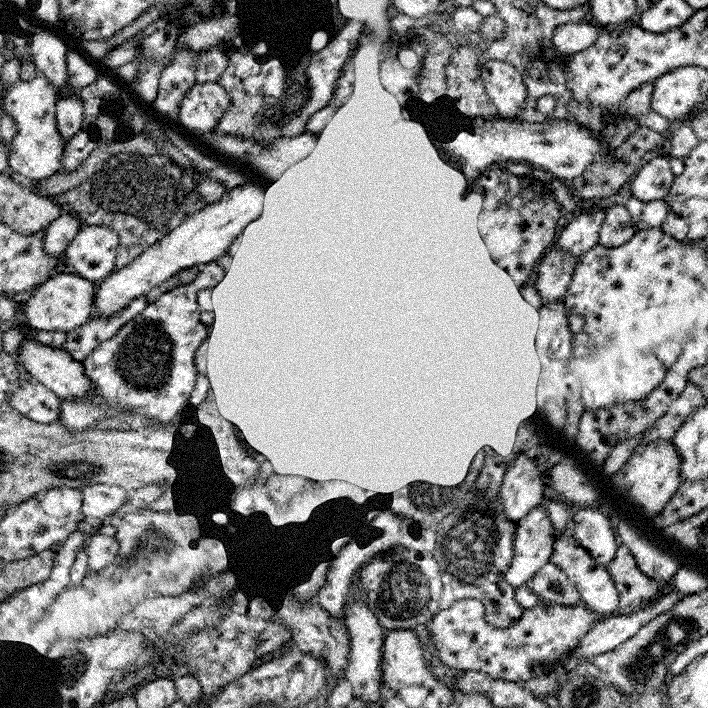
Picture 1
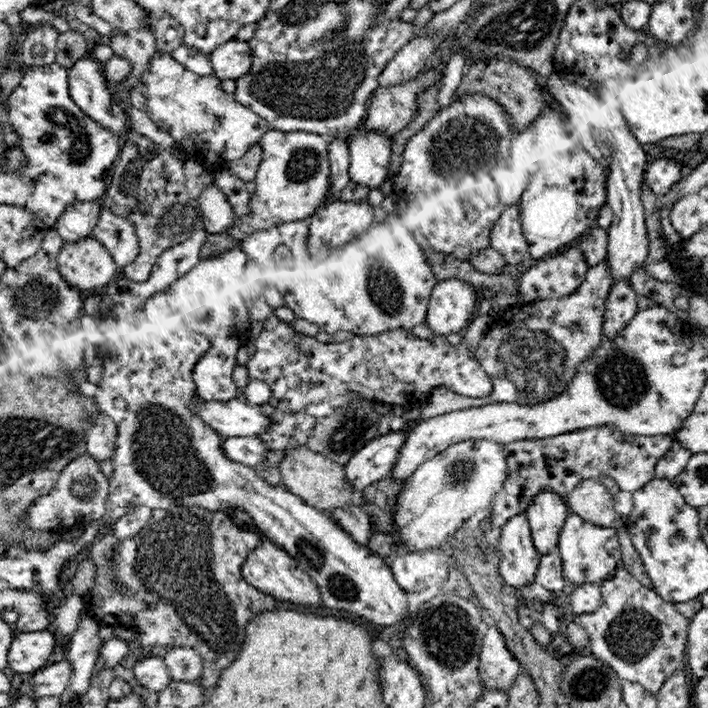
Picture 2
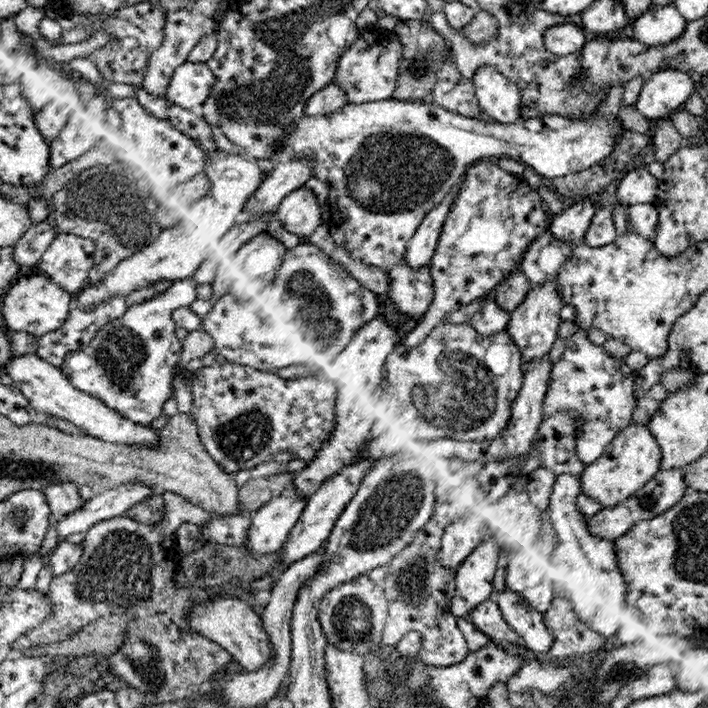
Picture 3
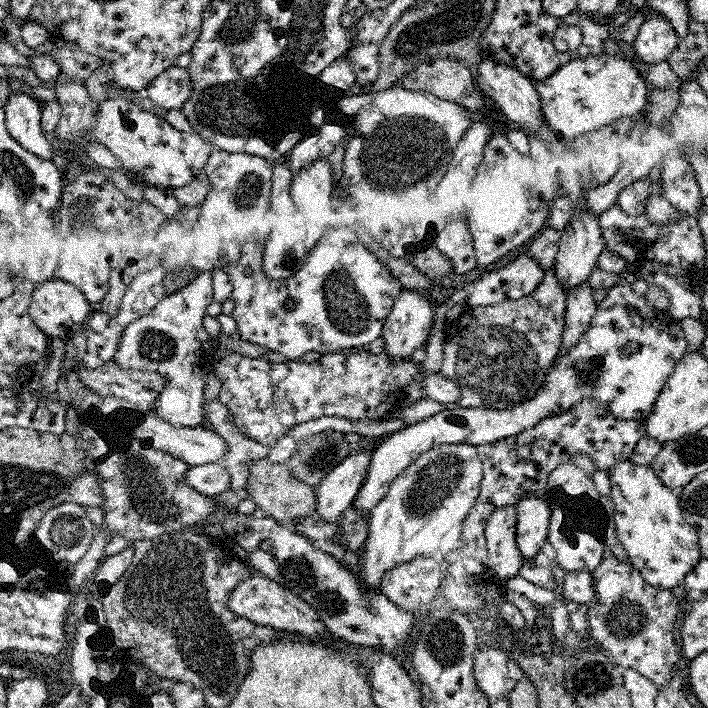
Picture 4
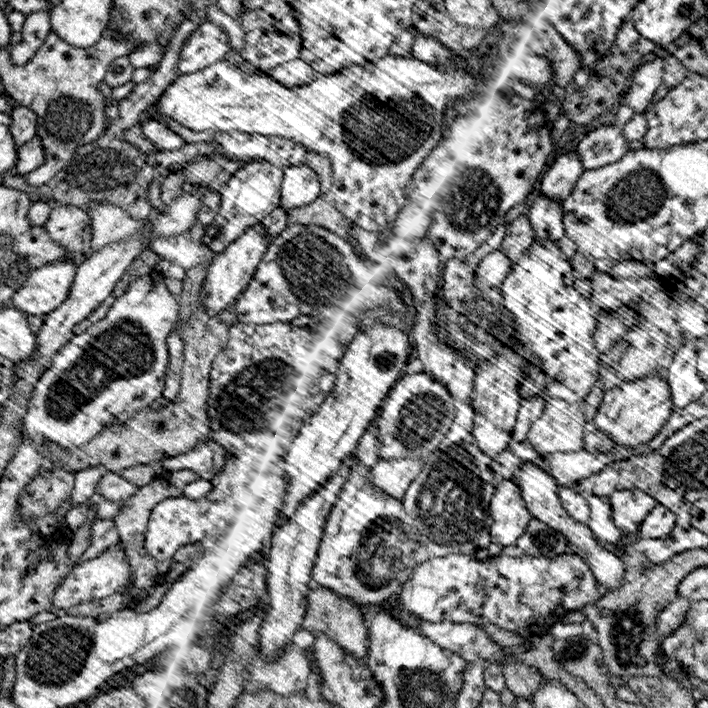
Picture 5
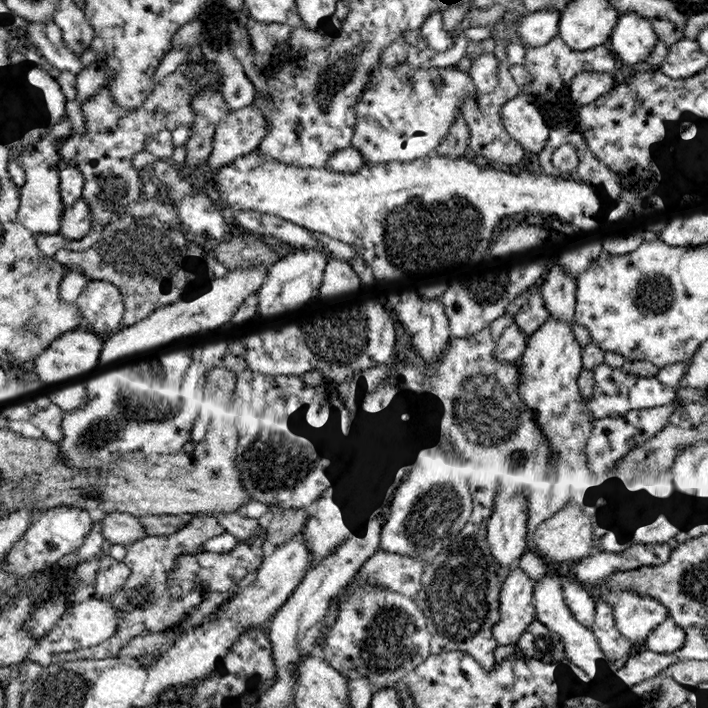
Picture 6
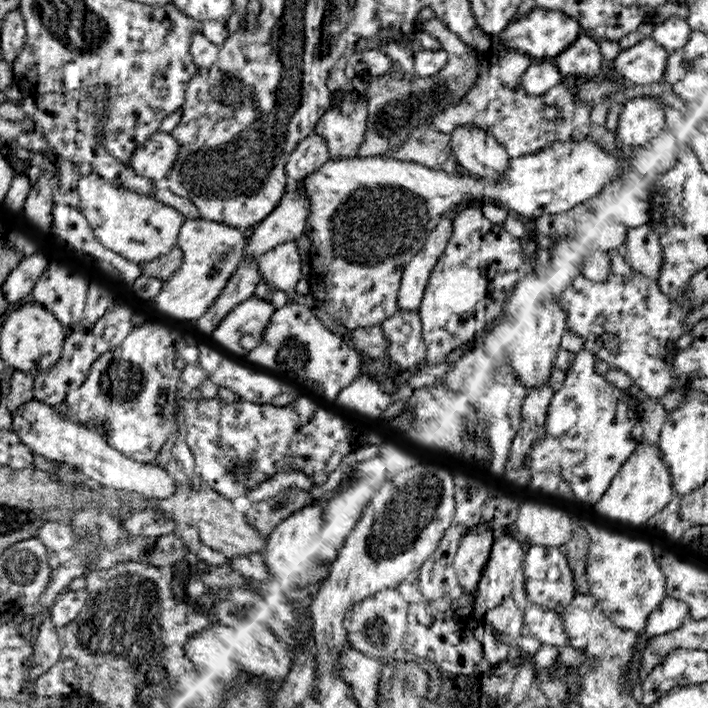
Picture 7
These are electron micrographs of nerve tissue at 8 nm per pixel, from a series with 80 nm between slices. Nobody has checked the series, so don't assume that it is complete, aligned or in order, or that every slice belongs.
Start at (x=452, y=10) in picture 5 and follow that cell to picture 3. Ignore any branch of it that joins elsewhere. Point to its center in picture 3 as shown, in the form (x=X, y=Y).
(x=503, y=103)

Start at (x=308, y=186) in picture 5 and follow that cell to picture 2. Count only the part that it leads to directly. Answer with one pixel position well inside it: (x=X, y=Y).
(x=370, y=152)

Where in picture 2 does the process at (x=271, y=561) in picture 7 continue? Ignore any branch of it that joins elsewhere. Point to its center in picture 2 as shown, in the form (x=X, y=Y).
(x=376, y=460)

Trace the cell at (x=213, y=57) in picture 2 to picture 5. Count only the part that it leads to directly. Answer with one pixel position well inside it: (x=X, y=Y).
(x=209, y=45)

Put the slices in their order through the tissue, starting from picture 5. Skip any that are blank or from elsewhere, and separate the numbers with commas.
5, 6, 1, 3, 7, 4, 2

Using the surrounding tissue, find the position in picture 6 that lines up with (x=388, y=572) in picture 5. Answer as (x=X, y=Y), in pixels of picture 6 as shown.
(x=390, y=661)

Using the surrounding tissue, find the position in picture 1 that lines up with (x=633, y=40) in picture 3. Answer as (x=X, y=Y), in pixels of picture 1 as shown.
(x=645, y=35)

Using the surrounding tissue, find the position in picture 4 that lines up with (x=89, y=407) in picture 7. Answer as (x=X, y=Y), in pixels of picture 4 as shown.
(x=123, y=375)

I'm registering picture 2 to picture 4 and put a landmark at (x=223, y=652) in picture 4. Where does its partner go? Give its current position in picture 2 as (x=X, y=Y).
(x=228, y=623)

